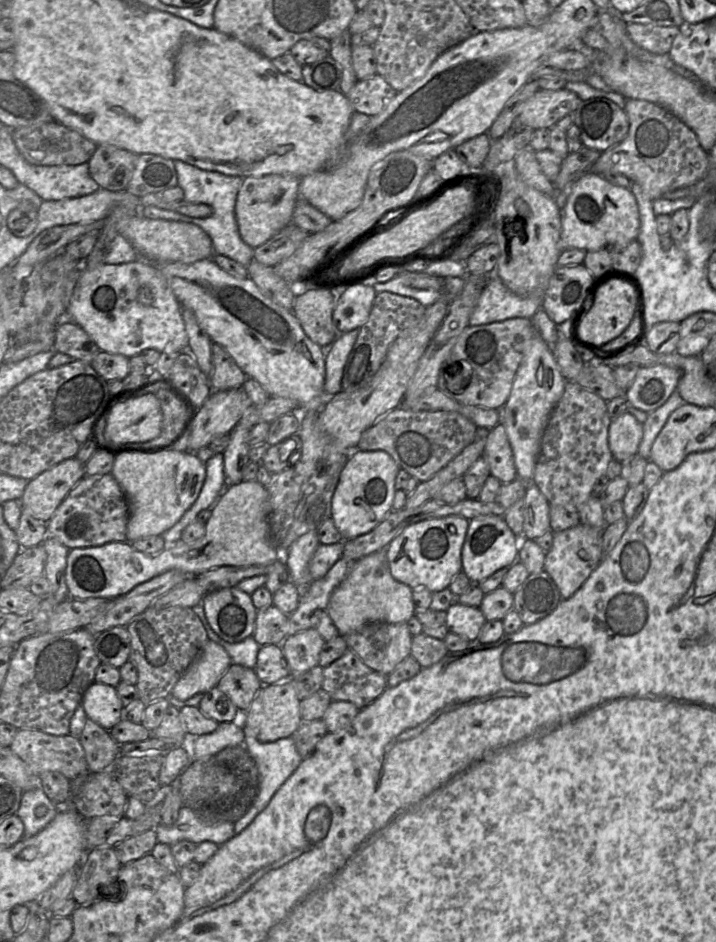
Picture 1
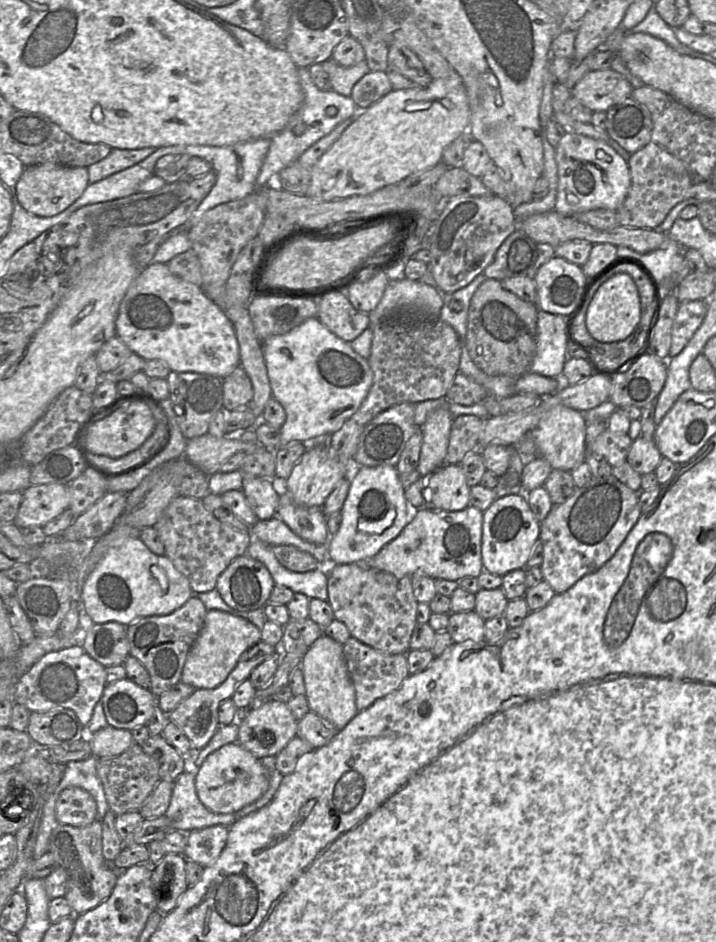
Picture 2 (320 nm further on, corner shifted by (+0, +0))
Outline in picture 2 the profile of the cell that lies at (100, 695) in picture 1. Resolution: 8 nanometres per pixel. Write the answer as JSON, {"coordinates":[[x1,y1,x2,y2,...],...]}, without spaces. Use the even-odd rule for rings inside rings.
{"coordinates":[[126,678,107,683,101,702,108,725,132,731,147,725,158,698,150,689,145,689]]}

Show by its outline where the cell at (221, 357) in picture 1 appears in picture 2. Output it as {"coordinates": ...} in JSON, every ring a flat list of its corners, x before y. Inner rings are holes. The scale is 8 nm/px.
{"coordinates":[[241,365,223,379,223,407,228,411,246,408,253,398,250,377]]}

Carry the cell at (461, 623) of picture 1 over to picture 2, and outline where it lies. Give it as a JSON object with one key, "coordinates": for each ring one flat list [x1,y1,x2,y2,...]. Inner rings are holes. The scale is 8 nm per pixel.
{"coordinates":[[473,610,449,614,447,632,454,644,485,641,485,621]]}

